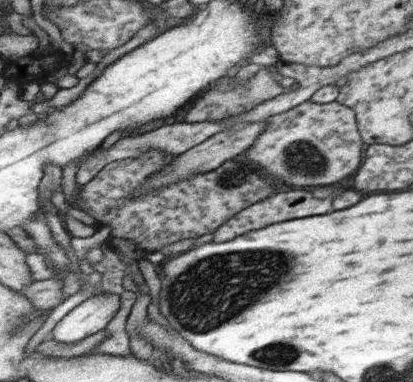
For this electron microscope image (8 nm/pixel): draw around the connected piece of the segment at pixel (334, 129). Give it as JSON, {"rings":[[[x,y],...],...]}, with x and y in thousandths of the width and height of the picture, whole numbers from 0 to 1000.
{"rings":[[[748,259],[639,317],[646,319],[639,346],[581,408],[588,424],[620,429],[634,455],[712,487],[785,487],[823,476],[867,445],[877,419],[877,366],[867,356],[872,330],[862,330],[855,283],[816,264],[770,272]]]}

